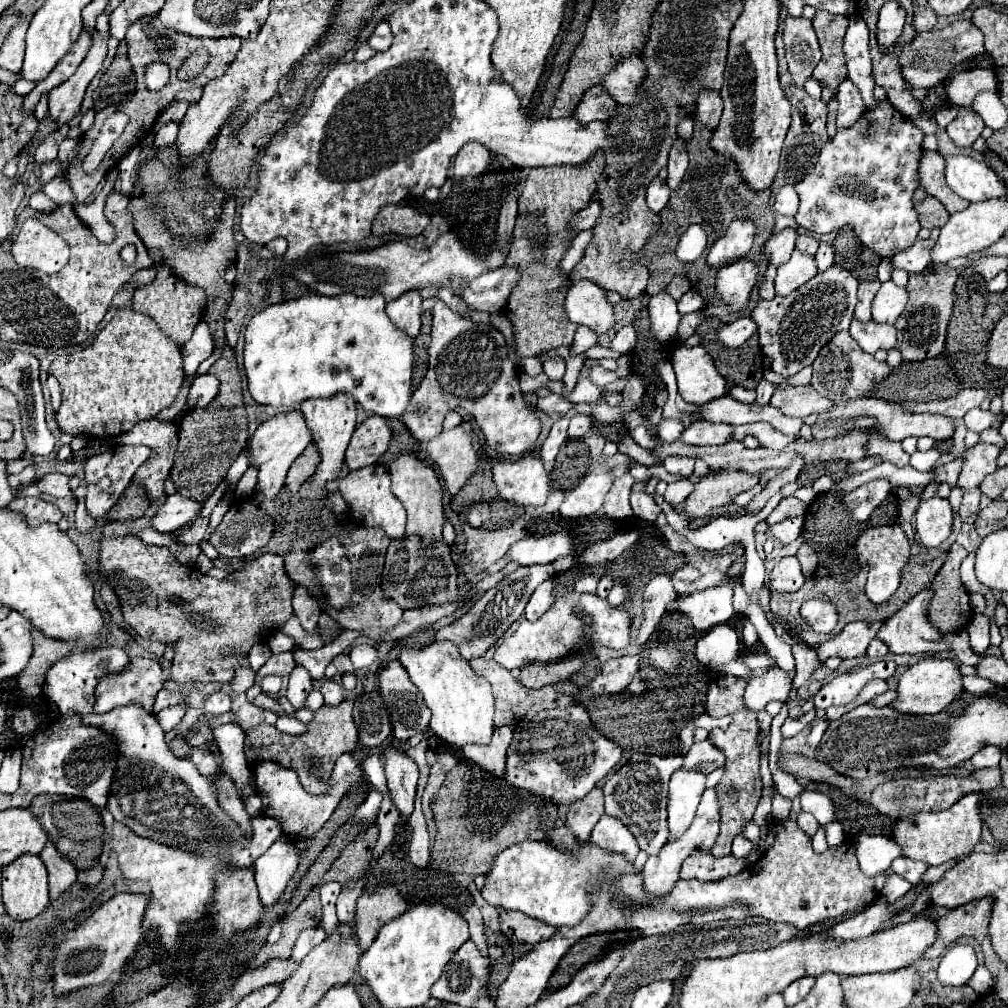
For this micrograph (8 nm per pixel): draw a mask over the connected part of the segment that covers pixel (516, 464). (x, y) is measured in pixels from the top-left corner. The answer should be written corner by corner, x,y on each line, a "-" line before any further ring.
522,455
516,461
496,461
492,465
492,475
498,495
516,505
544,505
550,491
544,463
532,455

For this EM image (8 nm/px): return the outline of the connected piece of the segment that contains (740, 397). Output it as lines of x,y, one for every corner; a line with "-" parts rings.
732,387
728,391
728,395
740,403
754,403
756,399
756,391
754,389
744,389
744,387

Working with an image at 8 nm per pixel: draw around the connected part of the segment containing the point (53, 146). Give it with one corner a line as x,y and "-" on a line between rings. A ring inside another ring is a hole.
66,125
66,127
56,127
56,131
52,131
50,135
46,135
44,141
36,147
34,161
36,161
36,163
48,163
48,161
56,159
58,147
60,147
60,143
66,139
68,129
70,129
68,125

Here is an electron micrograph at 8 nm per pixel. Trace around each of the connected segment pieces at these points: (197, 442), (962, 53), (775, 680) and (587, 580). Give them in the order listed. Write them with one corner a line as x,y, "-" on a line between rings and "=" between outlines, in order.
226,345
224,355
210,367
208,373
220,379
220,393
214,399
214,403
210,403
210,407
190,409
184,413
184,417
180,417
178,421
180,441
178,441
174,467
170,473
174,487
178,489
178,495
188,499
198,499
198,501
206,501
212,495
218,483
226,477
238,453
248,443
248,419
244,411
242,381
236,369
234,349
=
960,19
960,21
946,25
940,31
934,29
934,31
916,33
914,39
900,49
898,63
900,63
902,75
906,77
906,83
912,89
922,89
922,87
928,89
928,87
934,87
936,83
940,83
942,79
946,79
958,63
962,63
974,55
980,55
980,53
984,53
982,31
972,21
=
770,669
766,673
766,677
760,679
752,679
746,685
744,691
744,705
746,709
758,713
766,707
768,701
786,701
788,699
788,691
792,687
792,677
790,673
784,673
782,669
=
588,575
580,581
576,581
574,585
574,591
586,591
586,593
596,593
596,587
598,587
598,577
596,575

